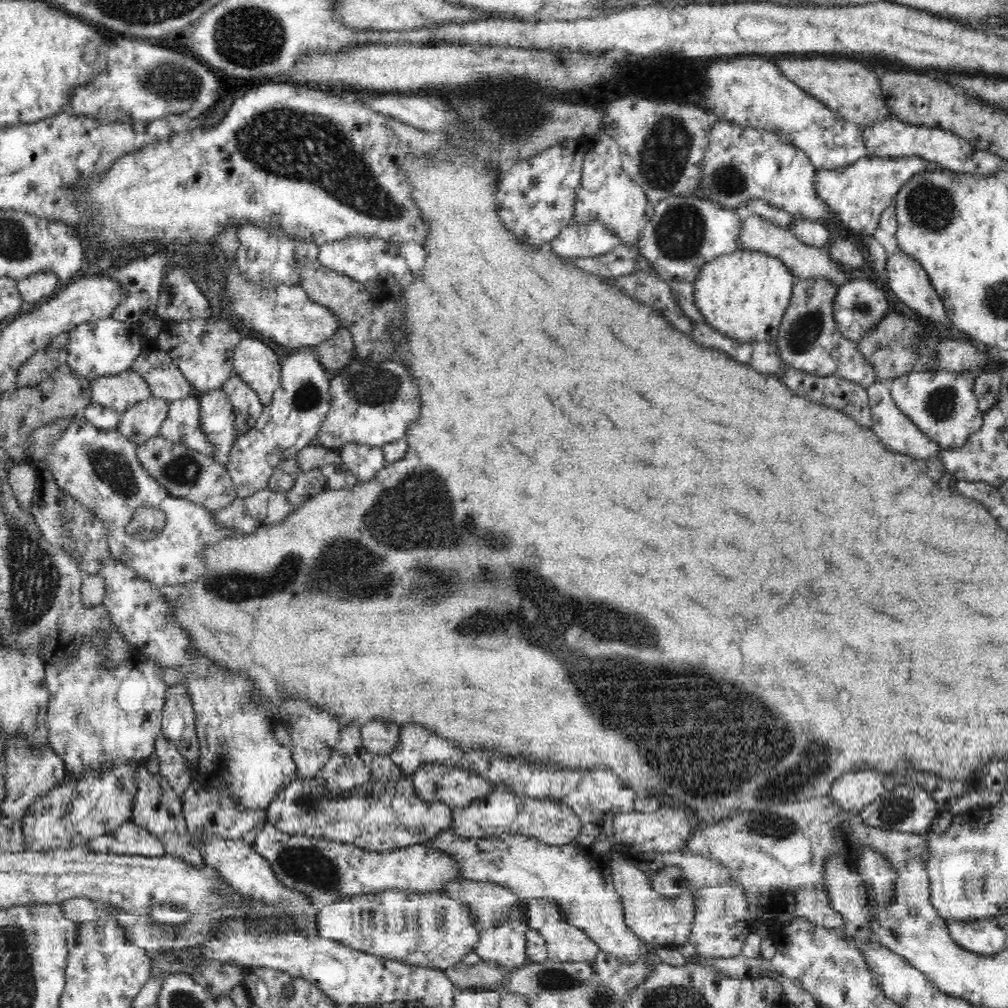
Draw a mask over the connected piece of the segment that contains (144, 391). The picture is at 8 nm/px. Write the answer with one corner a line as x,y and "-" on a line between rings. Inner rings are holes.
132,370
91,380
91,403
112,408
118,414
150,396
152,392
146,380

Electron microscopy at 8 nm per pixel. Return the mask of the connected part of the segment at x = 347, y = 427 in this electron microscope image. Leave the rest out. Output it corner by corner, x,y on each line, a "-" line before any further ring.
354,358
342,370
332,373
329,387
330,408
320,427
322,446
340,450
350,443
382,447
406,436
407,426
419,413
414,380
400,362

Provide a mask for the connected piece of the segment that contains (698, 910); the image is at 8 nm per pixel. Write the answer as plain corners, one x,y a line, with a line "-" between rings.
707,887
693,894
694,922
687,942
694,945
695,954
708,958
732,958
742,954
747,934
756,928
756,919
750,917
747,900
739,888

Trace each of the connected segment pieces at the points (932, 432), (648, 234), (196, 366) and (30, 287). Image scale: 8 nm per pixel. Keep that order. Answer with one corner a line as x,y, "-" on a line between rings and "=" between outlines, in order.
917,370
890,383
890,392
900,410
918,425
918,429
923,434
936,441
943,450
962,448
975,433
981,430
984,424
985,414
978,408
978,396
974,392
976,376
979,376
981,372
986,371
971,370
956,374
950,370
=
699,196
665,198
655,203
654,214
634,246
662,280
694,283
706,262
740,249
738,231
742,216
741,210
722,208
=
216,314
185,321
165,320
157,338
160,349
170,353
196,394
221,389
235,373
233,354
240,342
240,334
233,323
226,323
=
52,269
29,274
18,281
18,291
28,304
48,300
60,288
60,277

